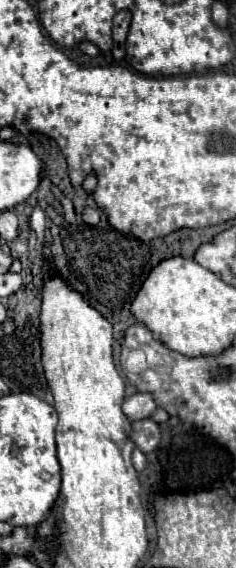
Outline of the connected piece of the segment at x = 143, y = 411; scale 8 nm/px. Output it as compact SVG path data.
M137 392L129 400L123 402L123 412L127 414L127 418L131 418L131 422L149 418L155 412L155 408L157 404L149 392Z

